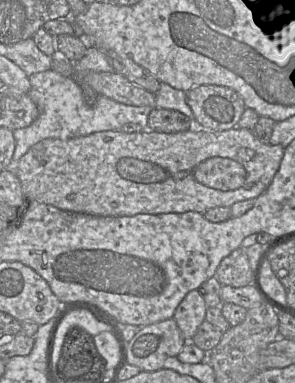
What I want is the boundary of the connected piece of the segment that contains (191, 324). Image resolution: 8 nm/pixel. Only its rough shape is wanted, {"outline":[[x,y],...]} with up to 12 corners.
{"outline":[[191,290],[179,303],[174,320],[191,341],[205,320],[207,305]]}

